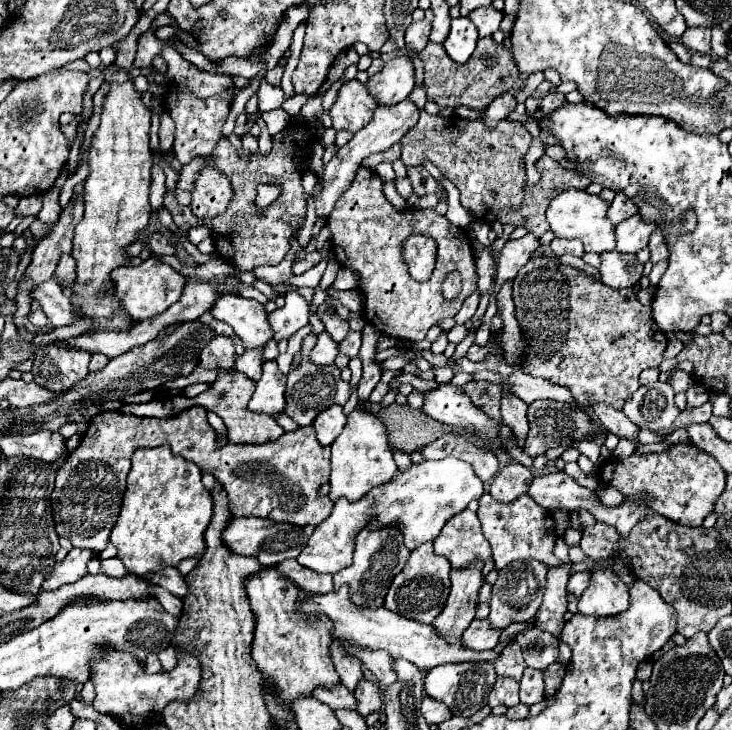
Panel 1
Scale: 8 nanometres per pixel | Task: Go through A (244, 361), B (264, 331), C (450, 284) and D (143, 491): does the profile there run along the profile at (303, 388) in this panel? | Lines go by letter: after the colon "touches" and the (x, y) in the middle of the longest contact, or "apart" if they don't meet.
A: apart
B: apart
C: apart
D: apart

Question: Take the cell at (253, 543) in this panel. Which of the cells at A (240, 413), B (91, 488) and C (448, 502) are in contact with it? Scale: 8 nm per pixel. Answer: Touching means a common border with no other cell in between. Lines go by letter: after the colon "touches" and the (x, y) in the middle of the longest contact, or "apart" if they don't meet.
A: apart
B: touches (269, 518)
C: touches (303, 548)

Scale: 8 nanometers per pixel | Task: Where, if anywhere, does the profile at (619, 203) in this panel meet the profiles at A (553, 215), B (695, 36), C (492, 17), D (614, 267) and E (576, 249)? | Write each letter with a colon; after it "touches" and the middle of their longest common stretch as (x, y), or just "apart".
A: touches (607, 216)
B: apart
C: apart
D: apart
E: apart

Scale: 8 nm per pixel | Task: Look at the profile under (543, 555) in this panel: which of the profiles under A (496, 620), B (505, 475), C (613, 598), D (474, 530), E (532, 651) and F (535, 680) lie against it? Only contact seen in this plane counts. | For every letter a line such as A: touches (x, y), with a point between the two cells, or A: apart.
A: touches (525, 559)
B: touches (508, 501)
C: apart
D: touches (483, 535)
E: apart
F: apart

